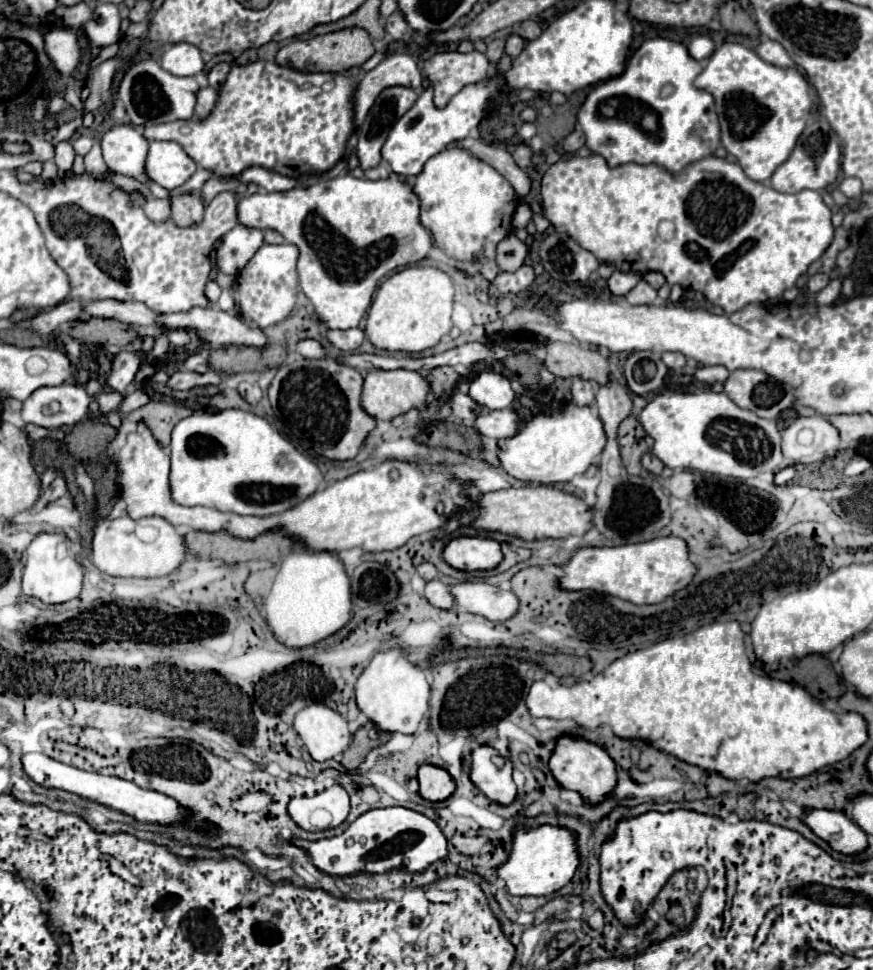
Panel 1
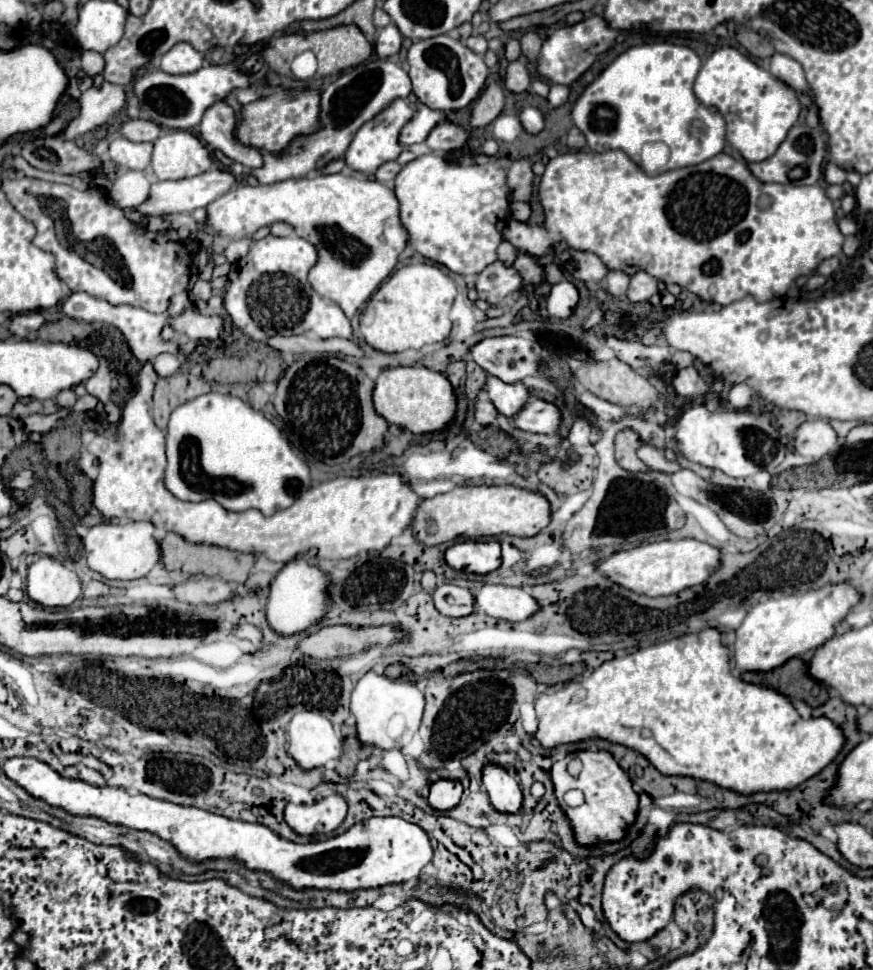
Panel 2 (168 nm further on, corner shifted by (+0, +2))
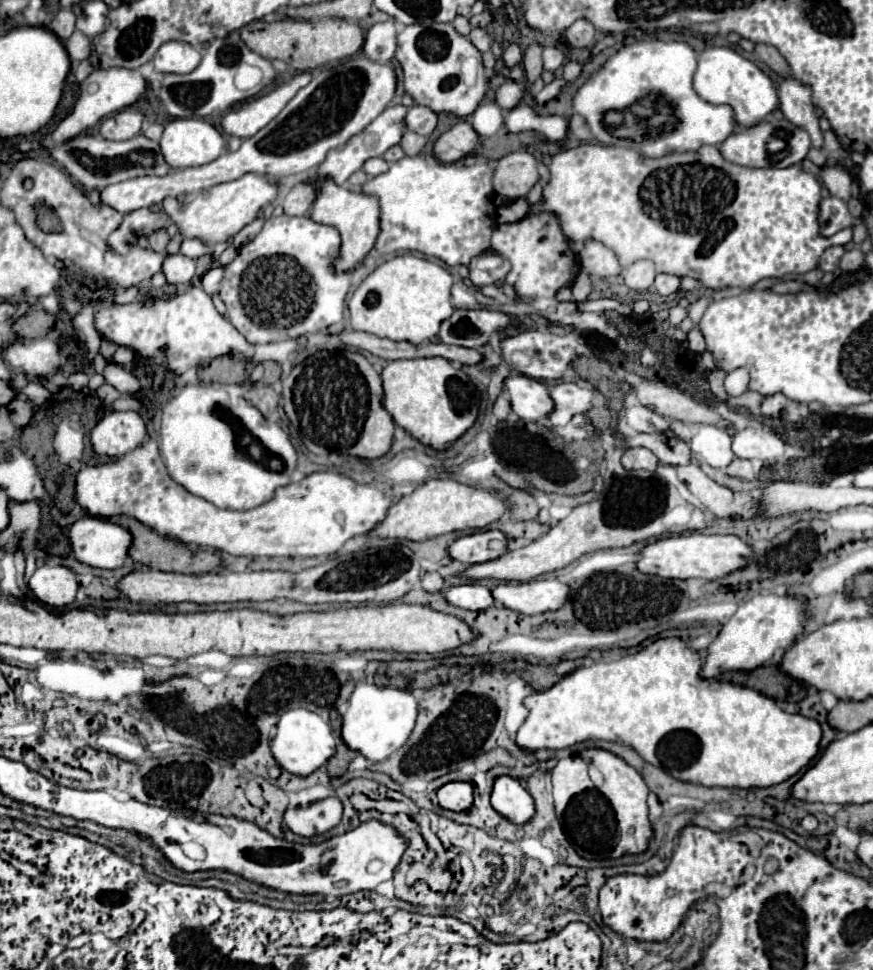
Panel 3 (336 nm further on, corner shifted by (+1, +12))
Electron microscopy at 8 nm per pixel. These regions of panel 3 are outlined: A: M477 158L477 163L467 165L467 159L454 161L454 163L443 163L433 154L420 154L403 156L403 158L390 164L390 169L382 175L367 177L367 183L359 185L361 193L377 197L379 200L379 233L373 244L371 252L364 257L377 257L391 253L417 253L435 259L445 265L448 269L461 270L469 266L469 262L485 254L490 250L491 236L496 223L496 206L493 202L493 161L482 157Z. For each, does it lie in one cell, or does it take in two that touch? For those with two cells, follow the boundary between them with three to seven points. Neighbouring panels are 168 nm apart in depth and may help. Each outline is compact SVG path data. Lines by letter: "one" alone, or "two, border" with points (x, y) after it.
A: one

